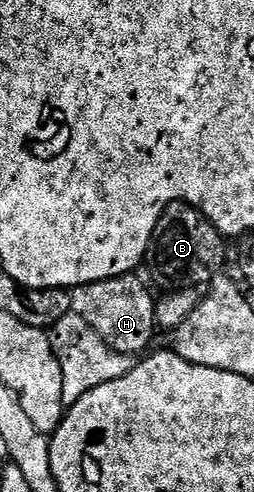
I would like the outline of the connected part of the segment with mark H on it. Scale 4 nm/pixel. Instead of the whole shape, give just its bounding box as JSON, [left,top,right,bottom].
[71,273,158,357]

